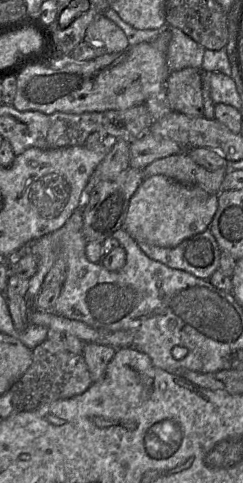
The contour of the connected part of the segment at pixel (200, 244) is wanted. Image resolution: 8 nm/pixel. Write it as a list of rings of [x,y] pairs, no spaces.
[[[210,229],[185,239],[175,247],[160,247],[145,242],[137,244],[149,258],[202,279],[209,279],[219,268],[221,251]]]

